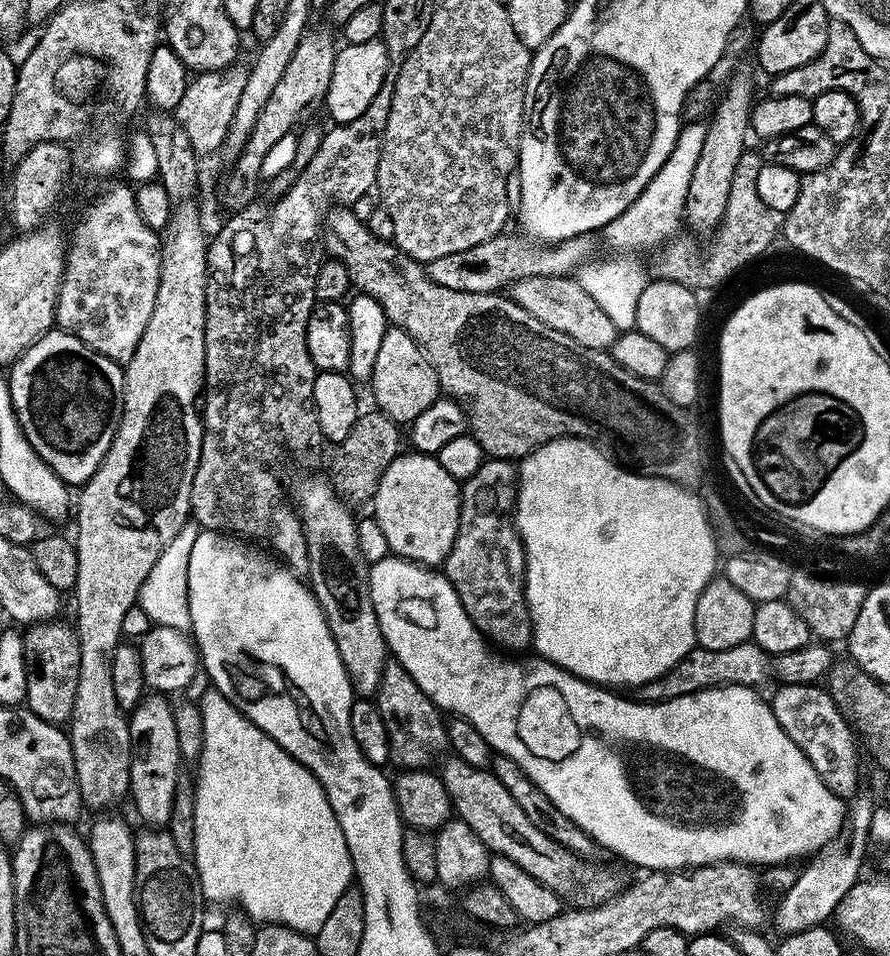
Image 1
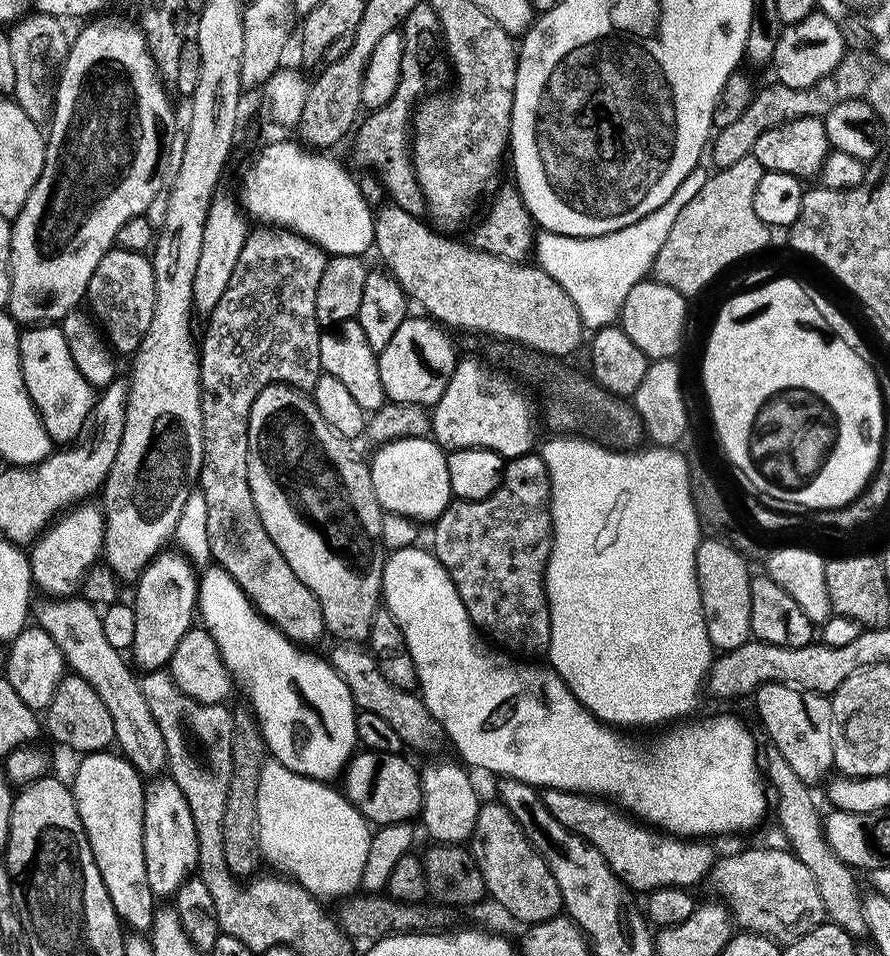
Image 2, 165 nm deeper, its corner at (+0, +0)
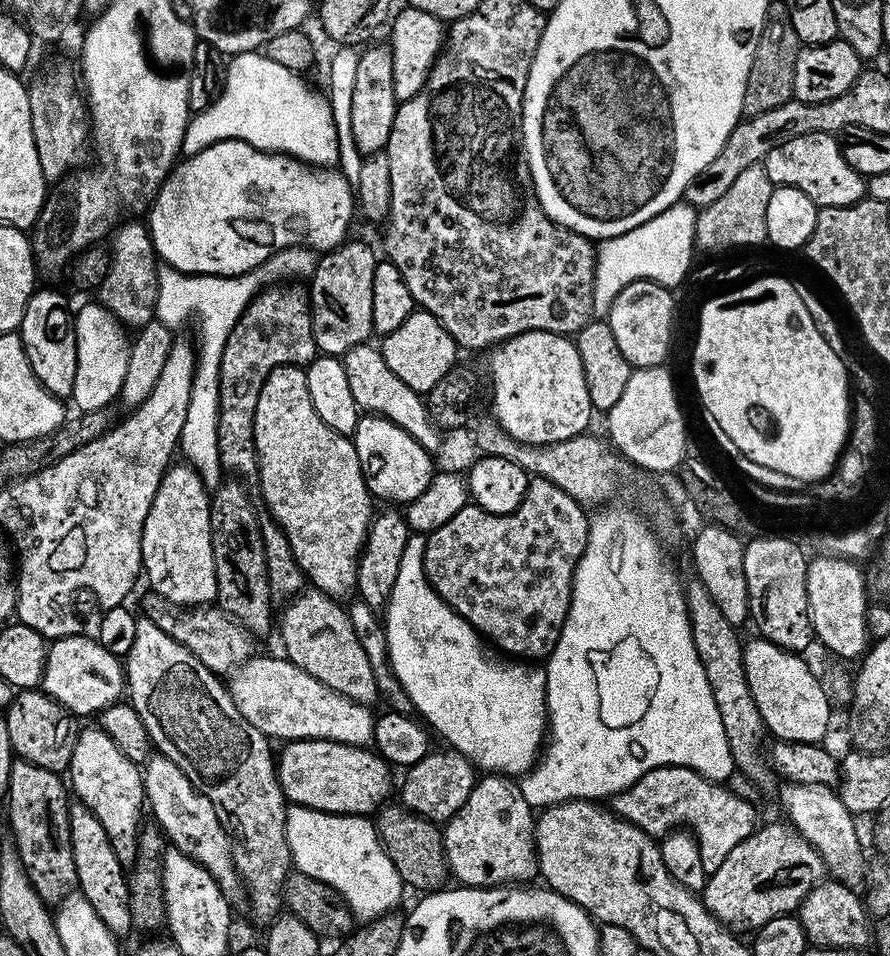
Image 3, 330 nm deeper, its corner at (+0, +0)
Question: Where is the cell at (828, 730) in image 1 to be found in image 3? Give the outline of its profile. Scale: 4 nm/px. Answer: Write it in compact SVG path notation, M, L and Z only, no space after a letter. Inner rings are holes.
M755 639L744 644L744 669L765 729L778 740L820 744L828 732L833 708L821 677L819 680L812 673L803 655L774 646L769 640Z

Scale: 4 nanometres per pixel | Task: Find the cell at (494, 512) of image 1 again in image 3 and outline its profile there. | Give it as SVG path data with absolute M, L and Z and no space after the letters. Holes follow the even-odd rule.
M532 476L525 497L512 513L495 516L481 511L478 516L476 532L460 532L462 520L455 516L446 526L427 533L426 578L501 653L524 662L547 661L570 610L574 574L588 541L589 513L554 482Z

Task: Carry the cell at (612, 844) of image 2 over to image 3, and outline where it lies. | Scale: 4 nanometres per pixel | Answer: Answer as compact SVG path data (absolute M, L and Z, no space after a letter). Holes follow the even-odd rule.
M662 766L642 774L638 782L631 784L625 792L620 792L611 797L610 808L617 816L623 820L628 820L636 827L640 827L645 834L653 838L663 838L673 830L688 829L695 836L698 847L700 848L702 866L708 874L718 870L722 862L750 834L756 831L758 821L756 812L752 809L752 804L748 800L743 800L736 792L724 788L723 783L707 780L702 774L698 774L693 768L683 768L682 766Z

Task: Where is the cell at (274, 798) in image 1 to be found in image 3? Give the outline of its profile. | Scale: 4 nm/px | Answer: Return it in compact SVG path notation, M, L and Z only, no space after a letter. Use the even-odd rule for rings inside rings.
M292 806L289 807L286 818L286 842L290 846L295 871L310 878L318 878L330 885L347 904L357 921L369 922L385 916L397 907L400 895L406 892L406 885L401 880L398 870L394 870L394 862L390 862L390 858L384 853L375 823L367 816L339 816L333 812Z

